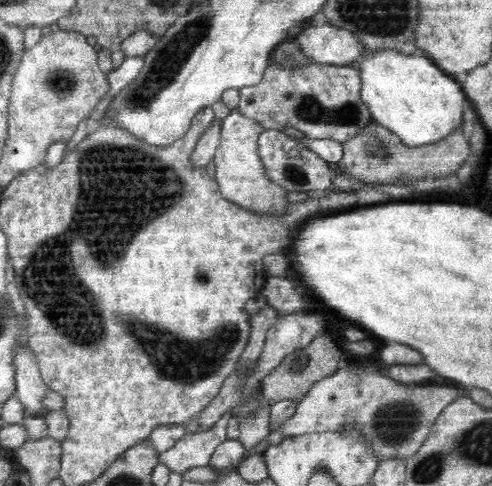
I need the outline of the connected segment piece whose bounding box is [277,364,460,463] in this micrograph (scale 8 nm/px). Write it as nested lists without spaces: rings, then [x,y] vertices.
[[[374,364],[366,368],[352,368],[350,370],[336,370],[336,374],[322,378],[315,382],[310,392],[297,404],[294,414],[279,424],[278,432],[286,437],[310,435],[328,431],[356,431],[358,435],[364,435],[364,443],[368,450],[376,455],[379,463],[386,459],[412,459],[420,450],[422,443],[430,434],[432,426],[439,414],[451,403],[460,397],[458,388],[450,386],[404,386],[404,383],[394,380],[392,377],[384,376],[382,370]]]

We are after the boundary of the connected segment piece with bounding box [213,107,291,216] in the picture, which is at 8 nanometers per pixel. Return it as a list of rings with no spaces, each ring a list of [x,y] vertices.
[[[238,107],[231,109],[222,121],[220,144],[213,158],[216,169],[215,179],[224,199],[252,212],[280,216],[284,208],[288,208],[291,204],[288,199],[289,192],[273,183],[264,172],[264,164],[260,162],[258,155],[258,140],[262,132],[265,132],[265,129],[257,124],[257,120],[240,114]]]

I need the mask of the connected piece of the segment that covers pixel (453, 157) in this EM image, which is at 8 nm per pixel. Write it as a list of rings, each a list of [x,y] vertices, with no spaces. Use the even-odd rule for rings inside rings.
[[[371,122],[348,142],[342,143],[343,156],[340,161],[333,165],[334,177],[346,178],[346,180],[359,180],[363,184],[402,184],[424,180],[424,178],[446,178],[450,174],[456,174],[458,168],[466,158],[470,157],[470,144],[464,138],[464,132],[458,130],[451,136],[442,138],[438,142],[426,146],[410,147],[396,137],[394,133],[375,122]],[[370,141],[386,142],[386,158],[370,158],[366,150],[369,149]]]

